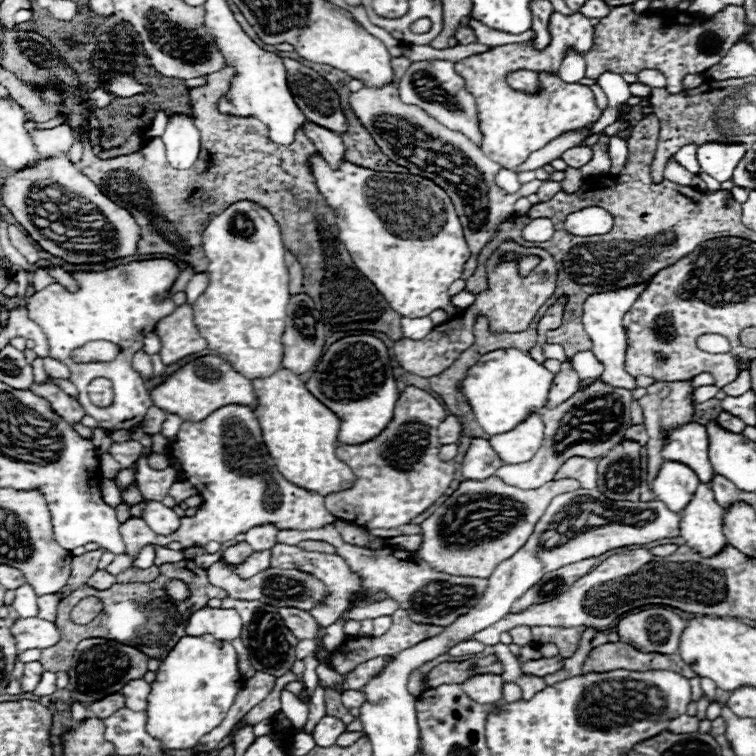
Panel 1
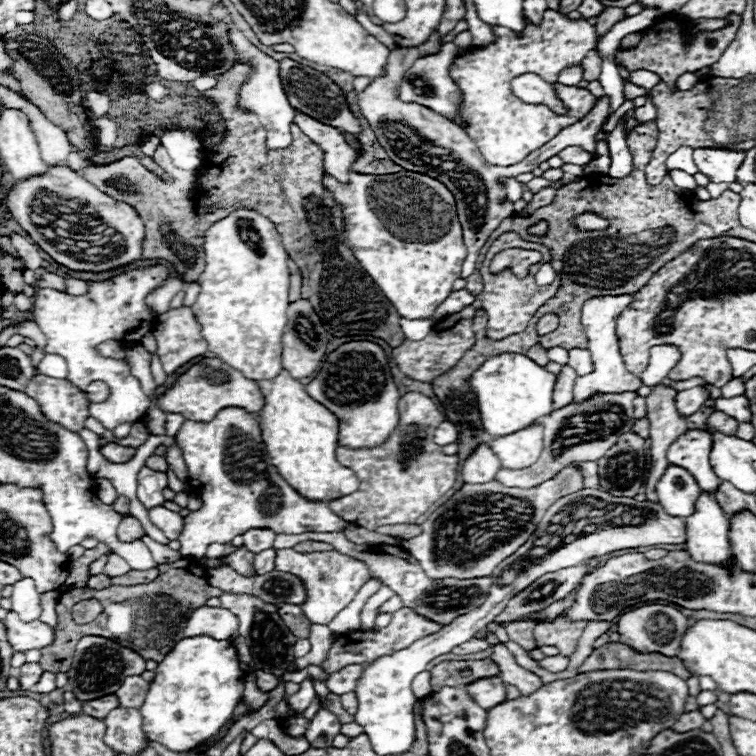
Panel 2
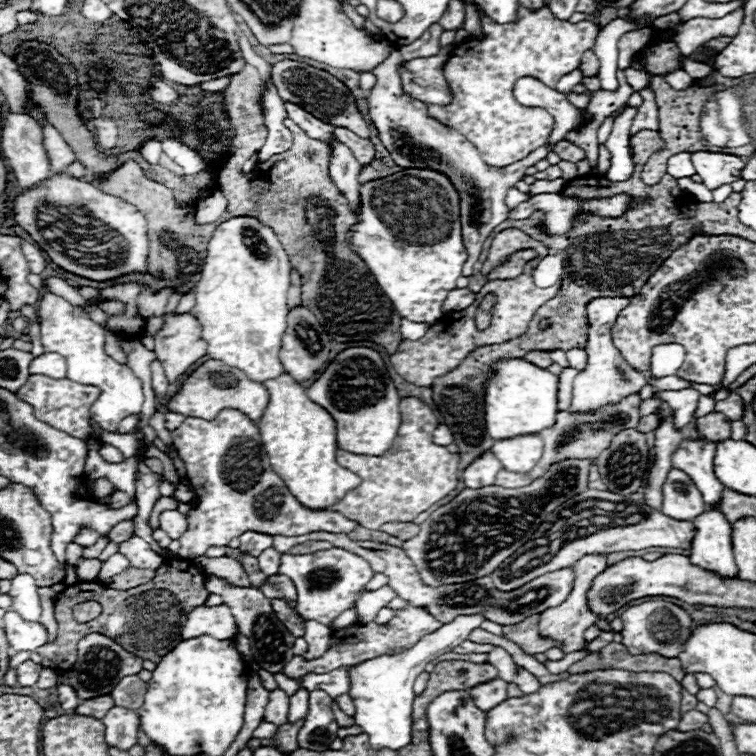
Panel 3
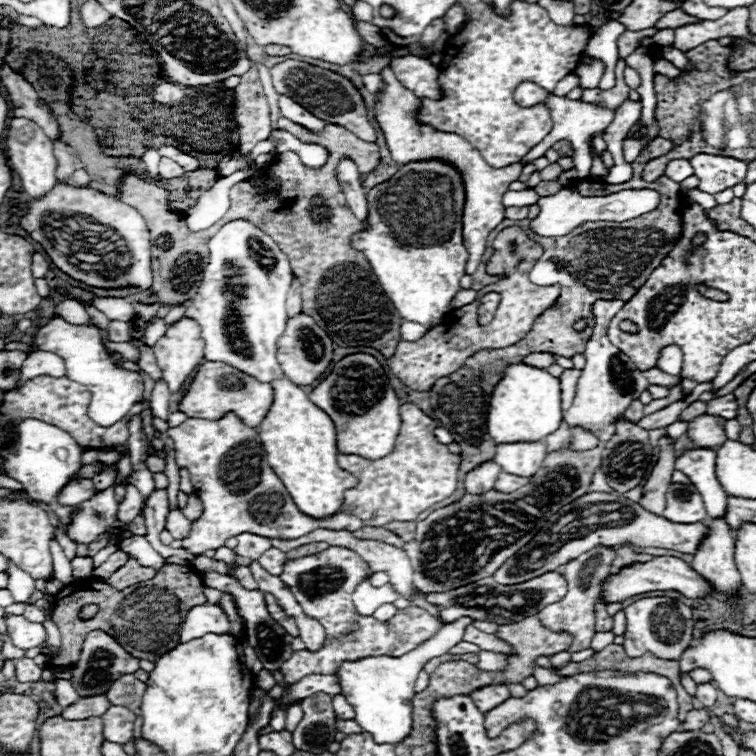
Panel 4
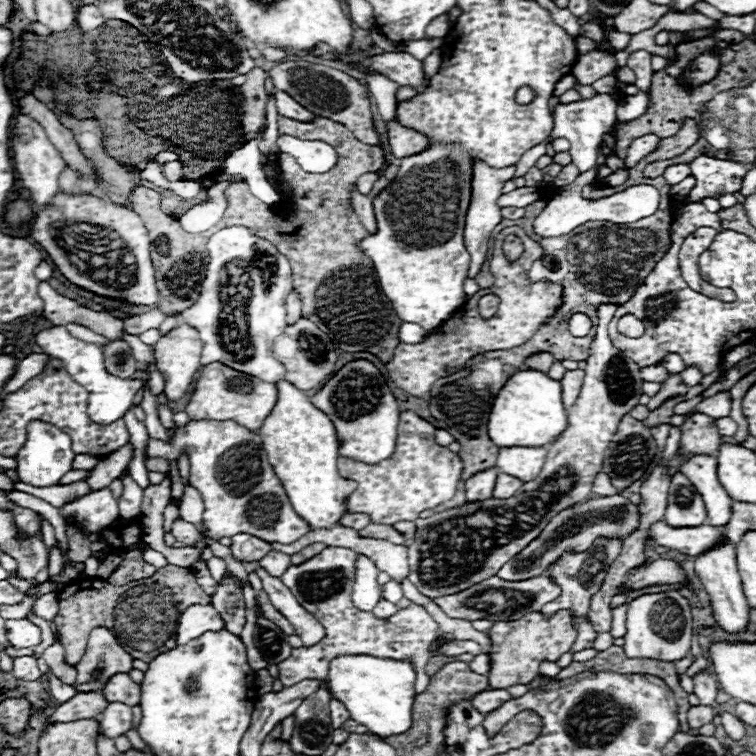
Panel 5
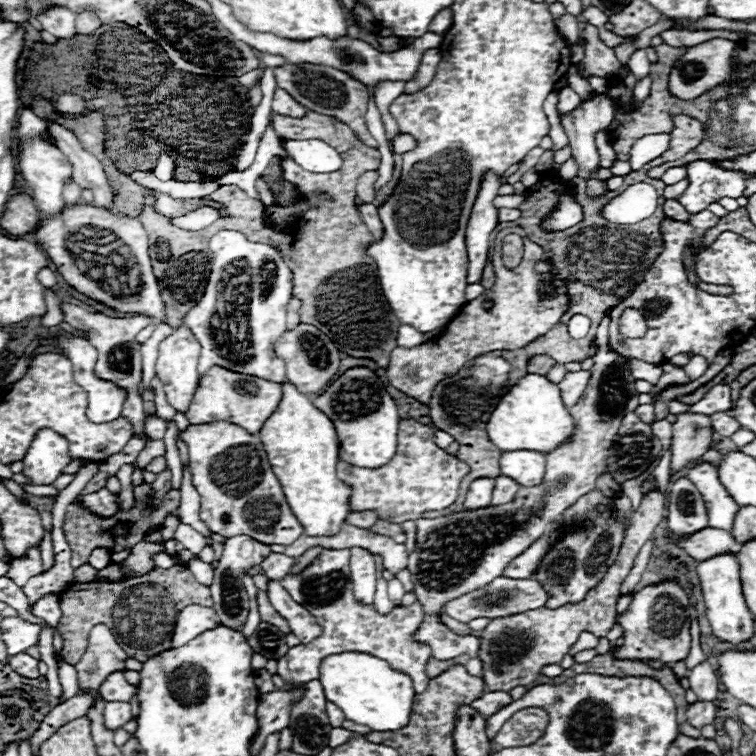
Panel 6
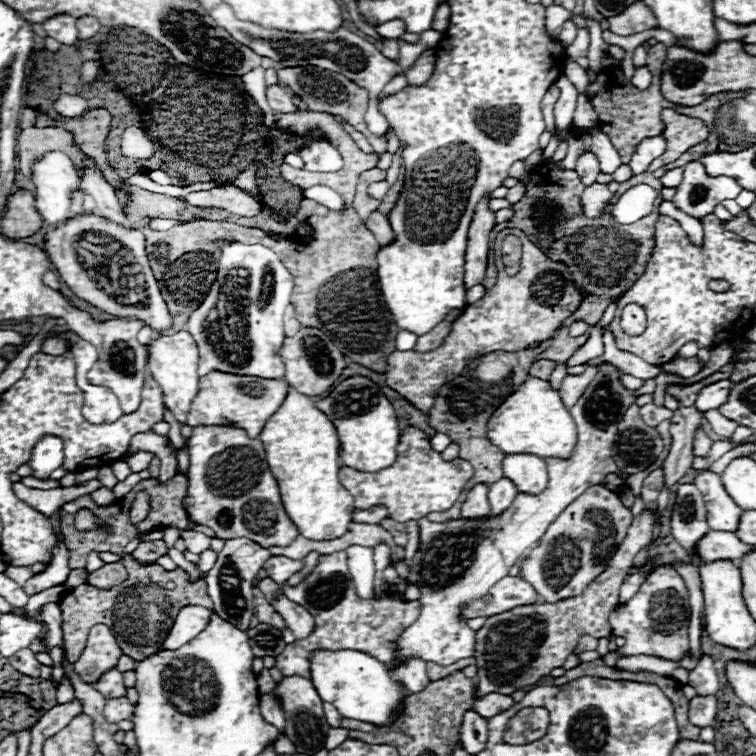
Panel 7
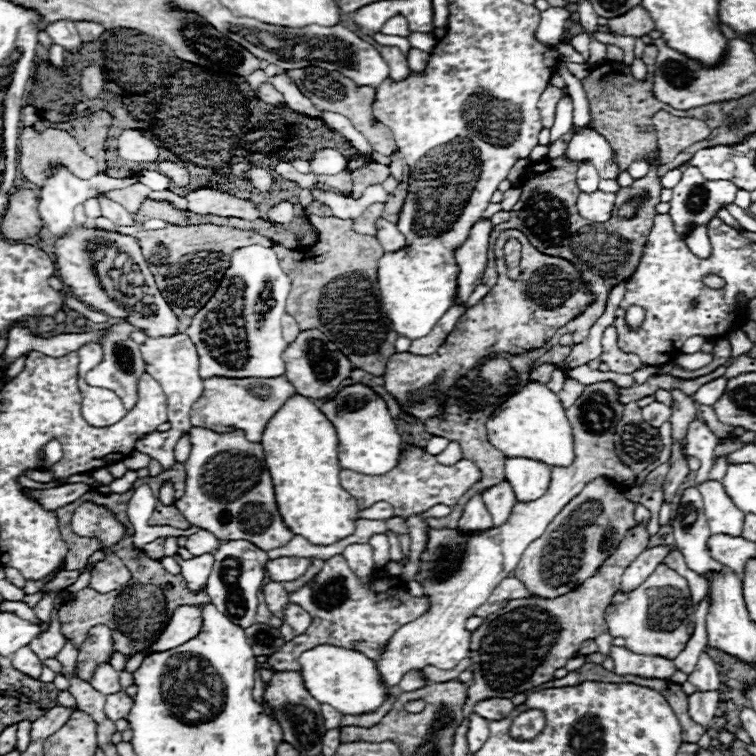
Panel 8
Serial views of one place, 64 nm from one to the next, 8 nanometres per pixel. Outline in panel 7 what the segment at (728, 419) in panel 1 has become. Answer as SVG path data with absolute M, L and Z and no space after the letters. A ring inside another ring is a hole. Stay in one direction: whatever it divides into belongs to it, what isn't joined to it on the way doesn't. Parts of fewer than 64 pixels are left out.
M680 406L672 416L672 446L670 454L664 462L664 478L666 486L674 486L694 460L694 434L702 426L702 414L696 412L694 406Z

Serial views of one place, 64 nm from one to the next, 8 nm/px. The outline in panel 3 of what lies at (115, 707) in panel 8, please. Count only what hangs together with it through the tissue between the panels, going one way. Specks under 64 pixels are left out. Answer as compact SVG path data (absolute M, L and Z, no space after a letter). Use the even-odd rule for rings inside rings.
M112 708L104 718L106 726L106 744L116 746L120 750L128 750L134 744L138 744L138 726L140 726L140 716L134 710L128 708Z

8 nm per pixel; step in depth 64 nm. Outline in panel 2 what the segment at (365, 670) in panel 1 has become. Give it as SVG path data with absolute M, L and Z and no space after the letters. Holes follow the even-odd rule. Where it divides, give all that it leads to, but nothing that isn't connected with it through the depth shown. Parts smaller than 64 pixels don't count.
M366 664L346 666L346 668L342 668L342 672L330 674L330 678L324 680L324 682L326 682L326 686L328 686L328 690L332 694L342 696L346 692L354 692L356 690L356 684L358 684L358 680L360 680L360 676L364 672L364 668L366 668Z

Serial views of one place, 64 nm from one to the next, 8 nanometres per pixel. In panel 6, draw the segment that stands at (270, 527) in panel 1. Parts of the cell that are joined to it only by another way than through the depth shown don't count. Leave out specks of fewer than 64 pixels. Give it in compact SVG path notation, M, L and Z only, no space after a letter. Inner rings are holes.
M234 536L234 538L228 538L226 544L224 544L224 552L220 556L220 564L218 568L214 570L214 582L210 586L210 594L212 594L212 600L214 600L214 610L218 612L218 620L232 628L232 630L242 630L244 622L246 622L246 616L248 616L248 594L242 586L242 574L260 564L266 556L270 554L270 546L268 544L262 544L250 536Z

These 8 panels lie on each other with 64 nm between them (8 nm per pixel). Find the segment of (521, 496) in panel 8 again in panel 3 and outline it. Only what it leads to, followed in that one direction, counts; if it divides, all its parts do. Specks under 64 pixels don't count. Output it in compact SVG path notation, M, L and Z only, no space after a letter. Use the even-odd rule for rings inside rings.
M524 434L516 438L496 440L492 446L492 452L506 470L530 472L530 468L538 464L542 456L542 448L544 448L544 442L540 434Z

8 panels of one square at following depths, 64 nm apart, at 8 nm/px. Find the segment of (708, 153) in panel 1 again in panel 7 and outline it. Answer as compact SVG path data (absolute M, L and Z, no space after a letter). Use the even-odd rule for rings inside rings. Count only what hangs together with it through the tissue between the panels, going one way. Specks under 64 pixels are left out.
M690 162L684 166L684 180L682 184L678 186L678 192L674 196L674 204L684 210L686 214L694 216L694 218L700 218L700 216L706 216L706 214L712 214L714 206L720 204L722 200L732 200L736 198L744 188L738 184L736 178L730 178L730 176L708 176L706 174L706 168L704 164L700 162Z

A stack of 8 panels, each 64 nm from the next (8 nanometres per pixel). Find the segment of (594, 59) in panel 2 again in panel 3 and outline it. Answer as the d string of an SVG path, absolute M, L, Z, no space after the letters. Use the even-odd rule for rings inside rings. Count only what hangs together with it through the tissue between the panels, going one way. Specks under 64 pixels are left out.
M586 52L586 56L582 56L580 70L584 72L584 76L596 76L598 74L600 64L598 64L598 58L594 56L594 52Z

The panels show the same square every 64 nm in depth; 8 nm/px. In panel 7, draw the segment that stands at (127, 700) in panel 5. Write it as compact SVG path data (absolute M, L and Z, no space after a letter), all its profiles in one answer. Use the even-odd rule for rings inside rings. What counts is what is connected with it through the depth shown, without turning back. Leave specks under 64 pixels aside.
M116 668L106 672L102 676L102 680L98 680L98 684L94 686L106 700L108 698L122 698L126 696L126 686L124 686L124 680L122 680L122 672L118 672Z

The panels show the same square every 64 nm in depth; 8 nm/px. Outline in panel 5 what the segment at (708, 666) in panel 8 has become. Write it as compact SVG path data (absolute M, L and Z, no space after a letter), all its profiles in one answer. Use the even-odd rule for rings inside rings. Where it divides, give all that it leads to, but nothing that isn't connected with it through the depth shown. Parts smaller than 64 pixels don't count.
M704 672L694 676L694 694L700 698L700 704L704 706L712 706L718 694L718 682L716 676L712 672Z

